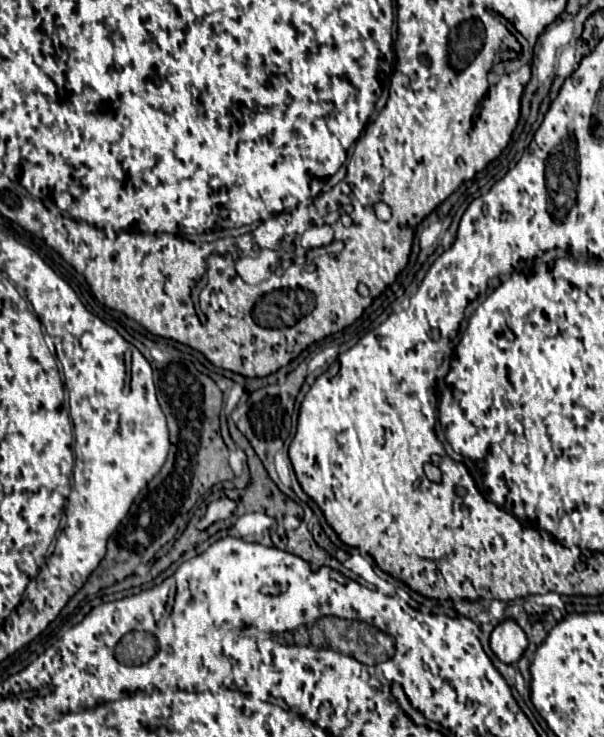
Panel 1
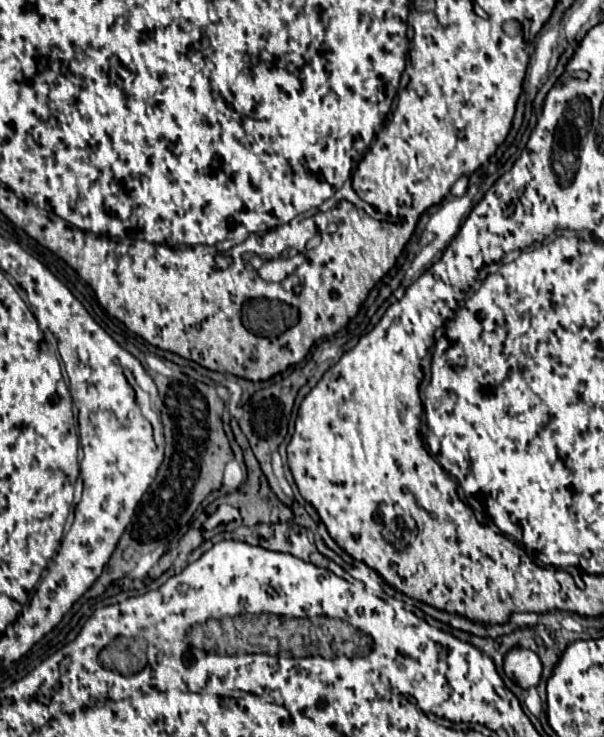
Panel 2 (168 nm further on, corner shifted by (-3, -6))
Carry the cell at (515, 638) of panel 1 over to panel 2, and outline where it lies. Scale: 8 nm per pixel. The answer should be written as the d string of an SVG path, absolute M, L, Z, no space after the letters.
M513 648L507 652L505 674L513 682L517 682L523 690L531 686L535 688L541 680L541 672L543 672L543 664L535 652L525 650L525 648Z

